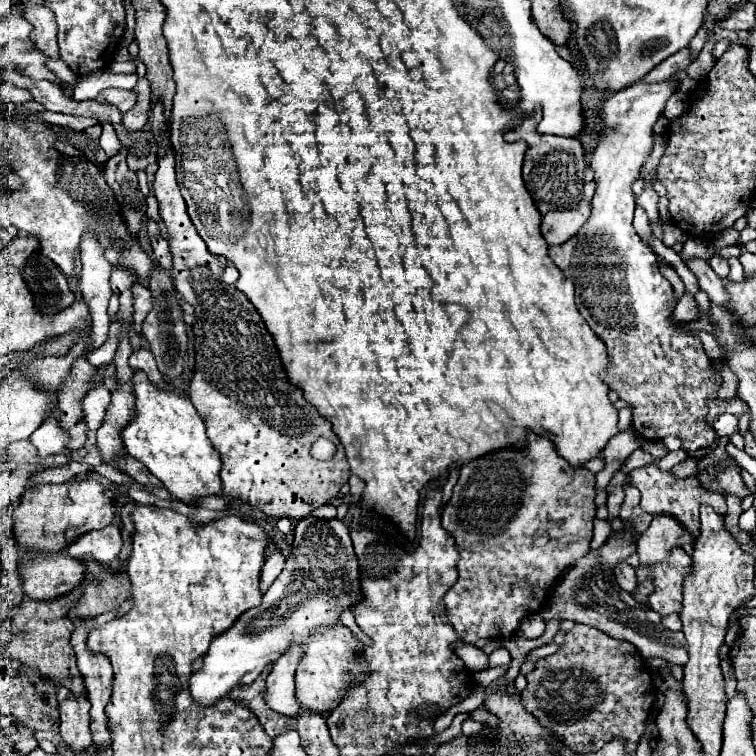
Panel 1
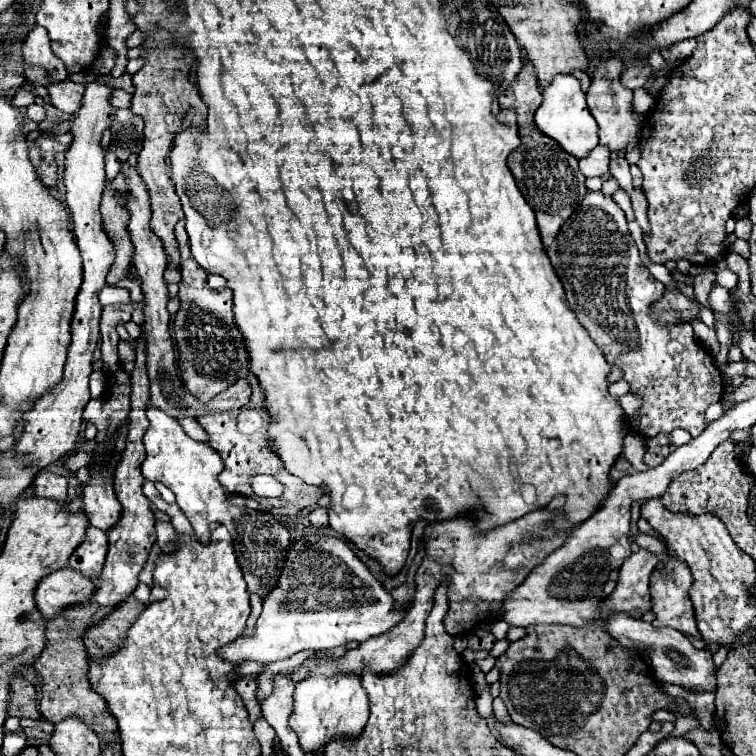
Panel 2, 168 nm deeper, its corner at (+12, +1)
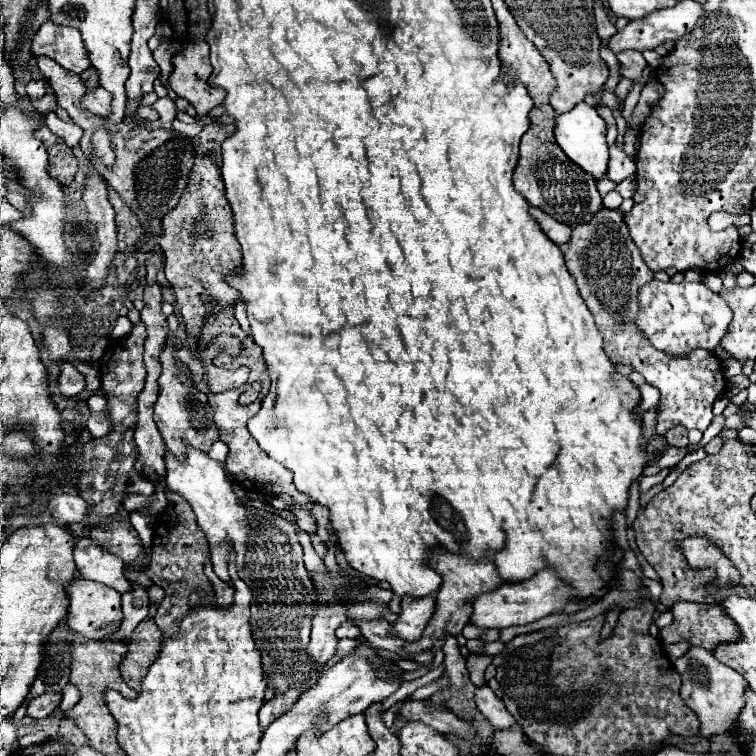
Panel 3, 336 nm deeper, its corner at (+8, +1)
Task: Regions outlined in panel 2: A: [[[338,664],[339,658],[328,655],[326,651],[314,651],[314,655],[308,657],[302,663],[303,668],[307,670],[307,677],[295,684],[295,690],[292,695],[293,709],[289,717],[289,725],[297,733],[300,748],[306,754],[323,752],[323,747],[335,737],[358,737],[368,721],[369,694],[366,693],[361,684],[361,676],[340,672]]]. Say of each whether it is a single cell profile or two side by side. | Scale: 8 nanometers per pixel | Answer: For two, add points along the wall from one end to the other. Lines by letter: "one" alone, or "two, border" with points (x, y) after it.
A: one

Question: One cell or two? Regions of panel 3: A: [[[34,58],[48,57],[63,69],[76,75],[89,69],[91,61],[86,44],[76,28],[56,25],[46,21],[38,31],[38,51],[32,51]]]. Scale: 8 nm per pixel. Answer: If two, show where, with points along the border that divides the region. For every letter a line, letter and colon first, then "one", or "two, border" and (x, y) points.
A: one

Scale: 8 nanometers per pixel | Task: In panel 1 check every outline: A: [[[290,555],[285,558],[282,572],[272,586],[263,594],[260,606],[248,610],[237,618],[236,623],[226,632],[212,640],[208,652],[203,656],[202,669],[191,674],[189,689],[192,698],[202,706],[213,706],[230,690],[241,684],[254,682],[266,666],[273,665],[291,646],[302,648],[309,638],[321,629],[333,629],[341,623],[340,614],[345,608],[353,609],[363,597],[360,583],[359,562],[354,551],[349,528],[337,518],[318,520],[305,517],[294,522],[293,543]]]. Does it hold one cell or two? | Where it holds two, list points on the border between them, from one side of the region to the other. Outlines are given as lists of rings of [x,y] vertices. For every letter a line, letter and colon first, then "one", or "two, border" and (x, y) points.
A: one

